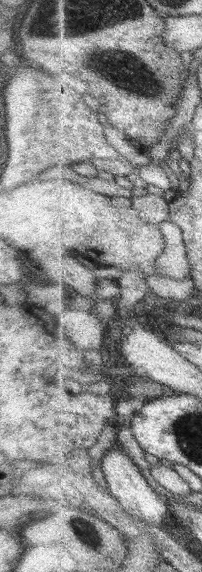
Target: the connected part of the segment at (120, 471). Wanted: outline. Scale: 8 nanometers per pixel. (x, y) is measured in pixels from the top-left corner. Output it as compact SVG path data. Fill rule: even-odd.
M123 447L108 450L104 456L104 463L101 468L103 469L102 472L105 473L106 480L113 494L134 517L146 522L148 525L165 526L165 518L167 518L170 504L163 495L157 494L157 490L145 478L143 470L137 466L137 462L129 456Z

